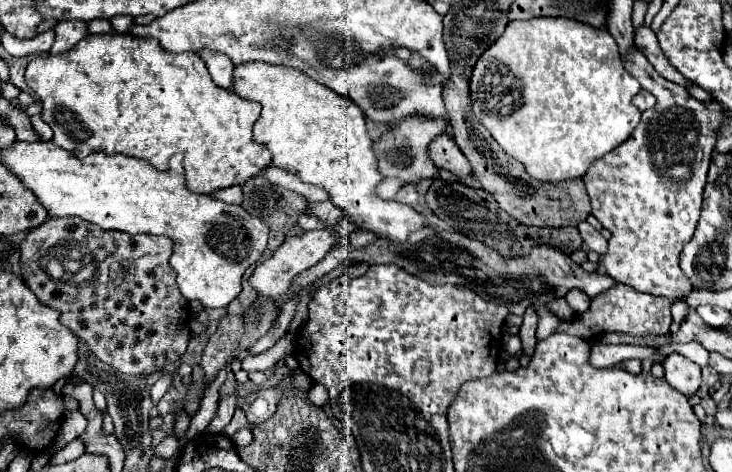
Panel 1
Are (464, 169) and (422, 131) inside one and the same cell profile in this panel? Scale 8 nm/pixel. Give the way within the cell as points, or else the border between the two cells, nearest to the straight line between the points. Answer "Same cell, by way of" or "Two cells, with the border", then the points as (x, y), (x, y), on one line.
Two cells, with the border (438, 168), (429, 157), (428, 144), (430, 143), (430, 140), (433, 140), (438, 134), (445, 132)

